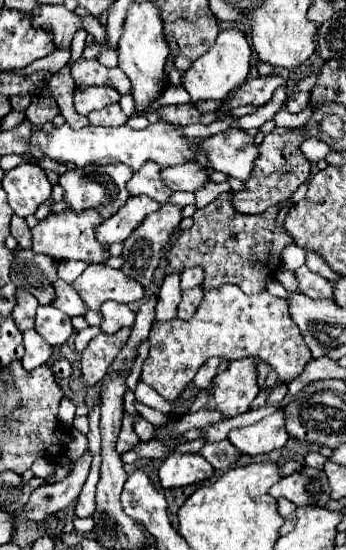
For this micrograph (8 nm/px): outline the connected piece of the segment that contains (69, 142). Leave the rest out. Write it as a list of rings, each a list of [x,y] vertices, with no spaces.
[[[157,121],[153,125],[149,125],[147,129],[135,131],[127,125],[121,127],[93,127],[87,125],[83,129],[73,129],[67,123],[55,127],[53,131],[35,131],[31,133],[29,141],[27,141],[29,149],[39,147],[39,151],[43,153],[43,157],[55,159],[55,161],[63,161],[63,163],[73,163],[75,167],[85,167],[89,163],[101,163],[101,159],[113,159],[119,163],[125,163],[127,167],[131,167],[133,171],[137,171],[145,161],[155,161],[161,167],[167,165],[177,165],[177,163],[185,163],[191,161],[195,157],[195,147],[193,143],[187,141],[187,137],[181,135],[181,131],[175,125]]]

